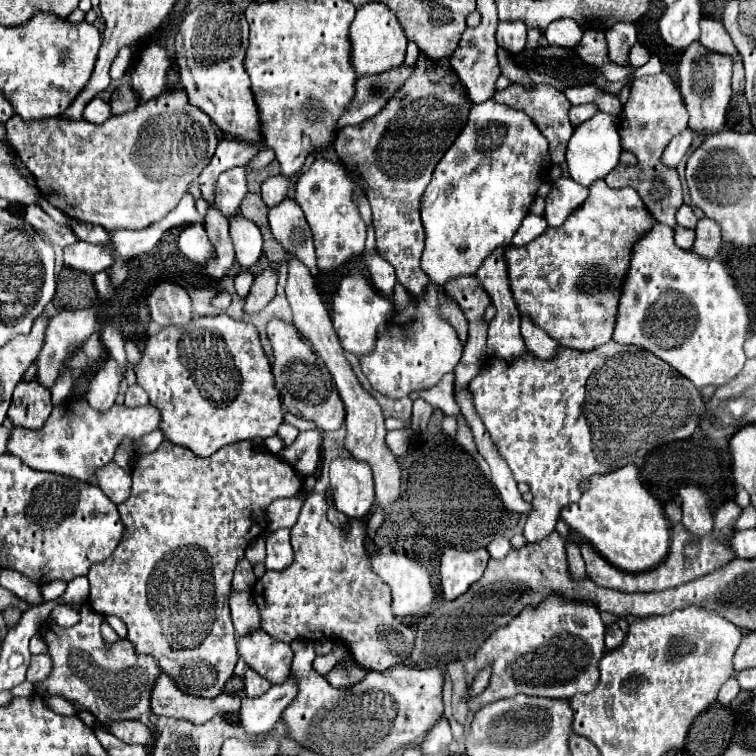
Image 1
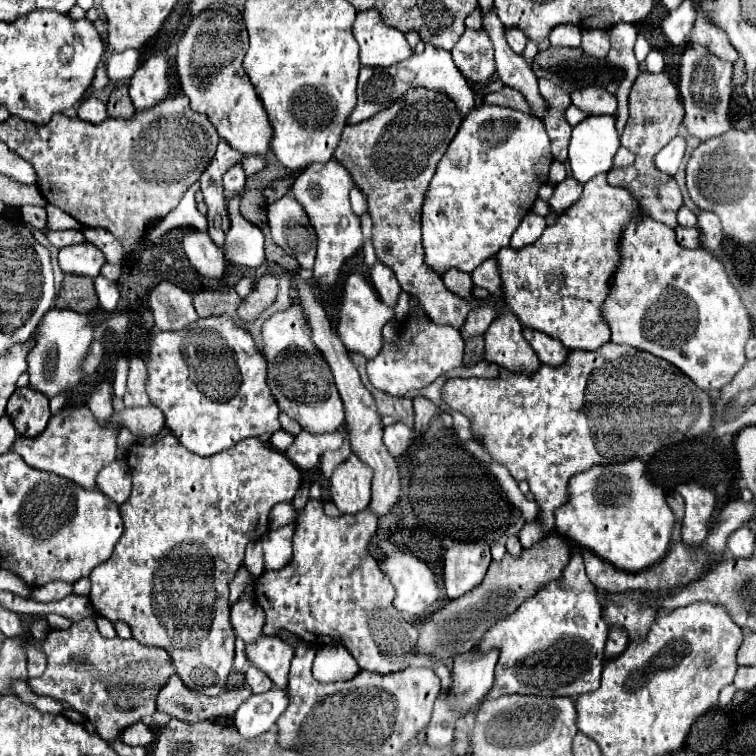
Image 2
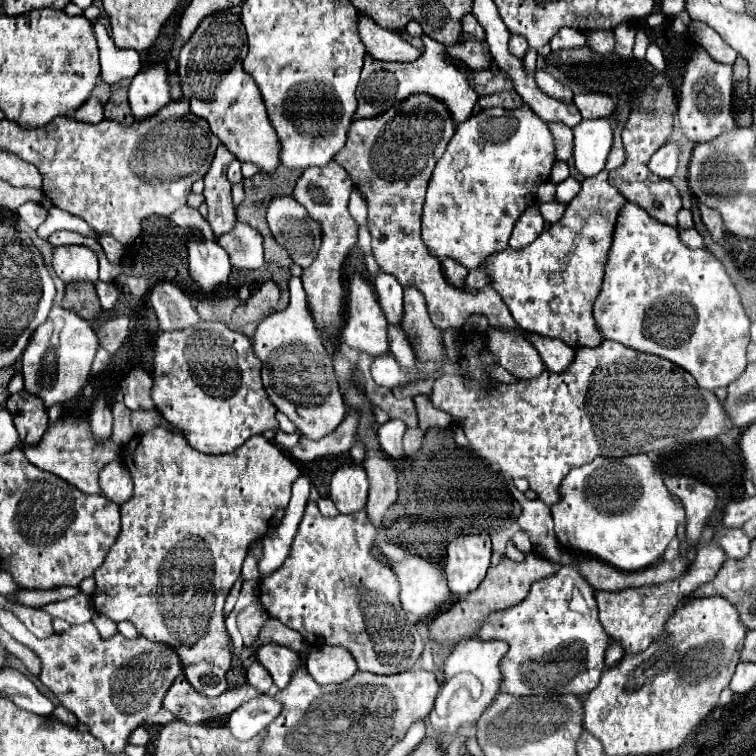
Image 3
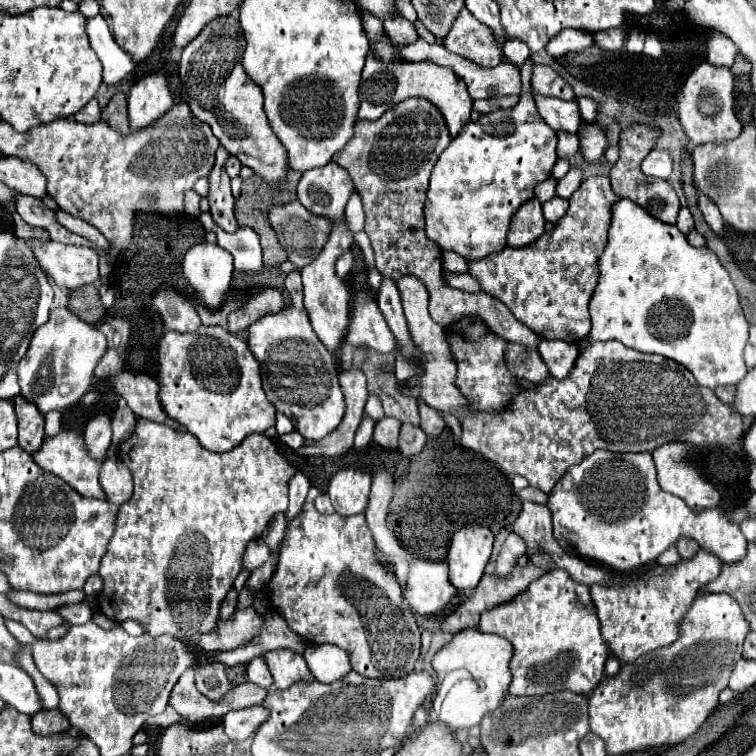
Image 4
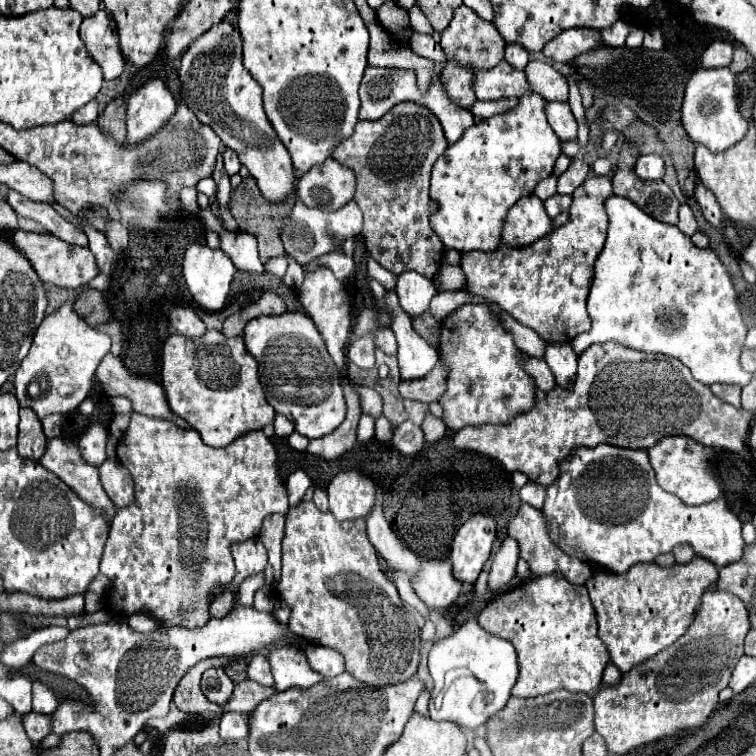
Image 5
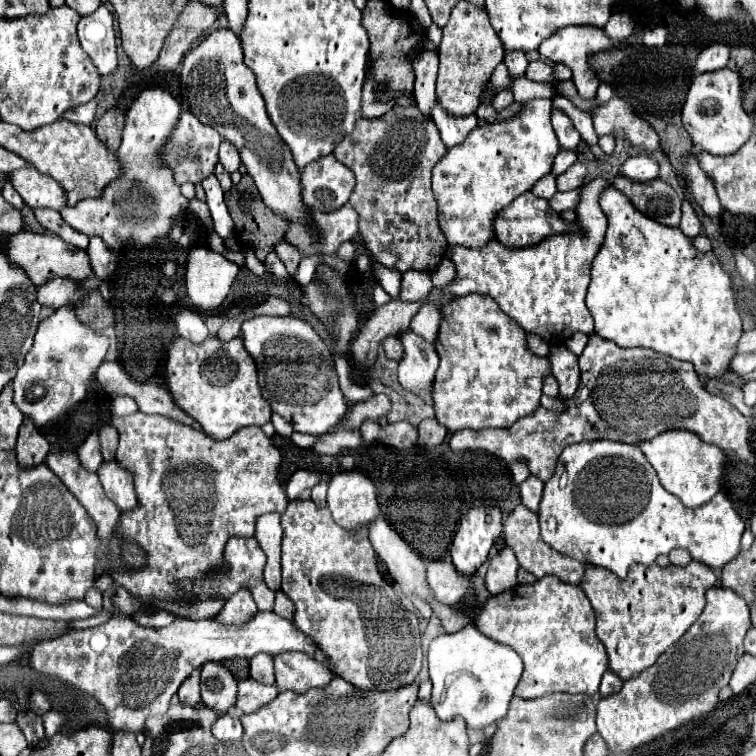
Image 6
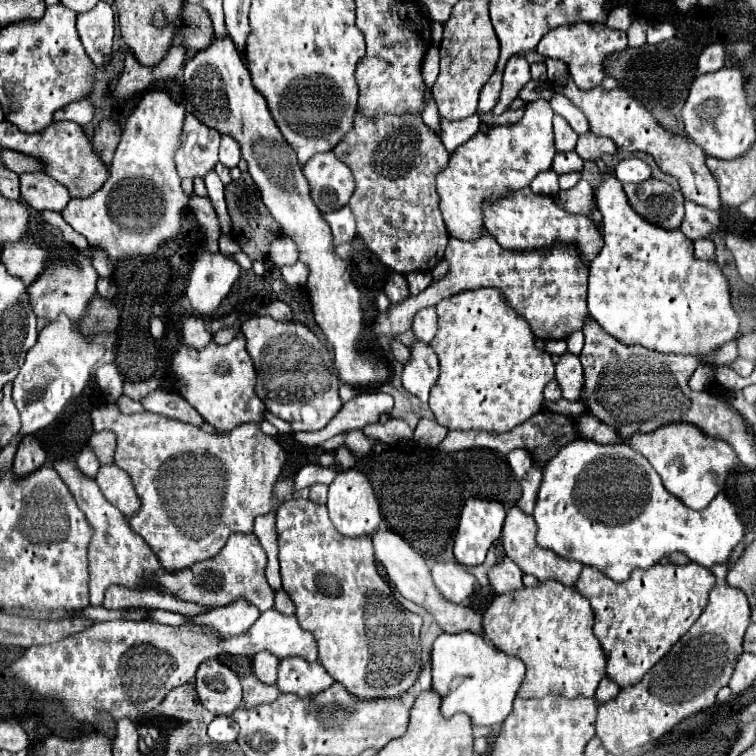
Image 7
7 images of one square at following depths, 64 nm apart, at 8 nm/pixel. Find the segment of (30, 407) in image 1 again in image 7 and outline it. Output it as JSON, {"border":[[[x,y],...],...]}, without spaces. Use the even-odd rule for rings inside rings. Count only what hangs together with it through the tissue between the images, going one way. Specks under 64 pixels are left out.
{"border":[[[28,436],[20,442],[20,448],[12,464],[12,472],[16,474],[16,478],[24,478],[30,472],[36,472],[44,464],[44,460],[46,460],[46,452],[38,444],[38,440]]]}

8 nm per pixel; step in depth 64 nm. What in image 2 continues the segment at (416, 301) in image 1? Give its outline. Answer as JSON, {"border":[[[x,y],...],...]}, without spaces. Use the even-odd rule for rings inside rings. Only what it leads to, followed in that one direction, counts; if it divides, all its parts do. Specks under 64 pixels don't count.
{"border":[[[424,314],[418,318],[406,318],[398,328],[396,342],[384,342],[380,354],[366,364],[370,382],[392,396],[402,396],[412,388],[424,388],[438,376],[462,366],[464,340],[452,326],[432,324]],[[428,324],[428,326],[426,326]]]}

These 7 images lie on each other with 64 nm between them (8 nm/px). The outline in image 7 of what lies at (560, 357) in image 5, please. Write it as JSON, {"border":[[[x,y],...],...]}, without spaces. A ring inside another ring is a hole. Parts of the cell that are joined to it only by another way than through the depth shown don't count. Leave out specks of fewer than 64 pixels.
{"border":[[[566,352],[556,364],[556,380],[562,388],[562,396],[568,400],[580,400],[584,390],[584,372],[580,358]]]}

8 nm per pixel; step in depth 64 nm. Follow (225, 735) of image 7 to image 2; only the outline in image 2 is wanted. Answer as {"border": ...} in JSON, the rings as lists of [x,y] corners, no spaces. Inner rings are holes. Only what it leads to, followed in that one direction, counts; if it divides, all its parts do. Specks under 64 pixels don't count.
{"border":[[[272,688],[264,694],[252,694],[236,710],[234,728],[246,740],[256,738],[256,736],[268,732],[276,724],[278,716],[286,710],[286,706],[288,706],[286,690]]]}

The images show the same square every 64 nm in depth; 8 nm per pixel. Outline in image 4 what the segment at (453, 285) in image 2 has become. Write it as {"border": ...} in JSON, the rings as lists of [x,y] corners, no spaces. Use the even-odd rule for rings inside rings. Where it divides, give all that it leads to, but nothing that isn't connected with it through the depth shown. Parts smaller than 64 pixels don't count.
{"border":[[[444,252],[442,254],[442,264],[444,264],[444,270],[450,270],[450,272],[466,272],[468,268],[468,262],[464,258],[460,258],[460,254],[456,252]]]}

